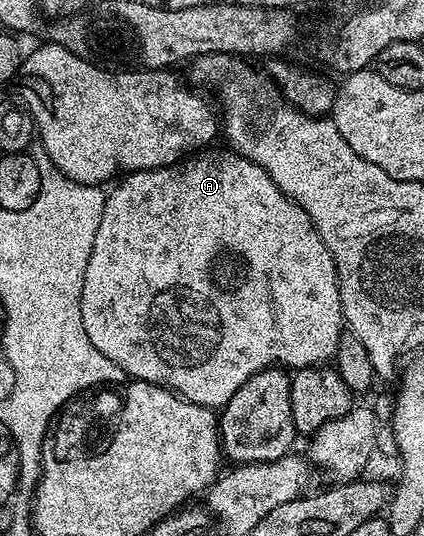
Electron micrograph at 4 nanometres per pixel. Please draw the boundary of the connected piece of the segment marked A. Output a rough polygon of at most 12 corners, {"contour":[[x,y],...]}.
{"contour":[[207,148],[107,193],[88,340],[221,408],[329,363],[338,266]]}

